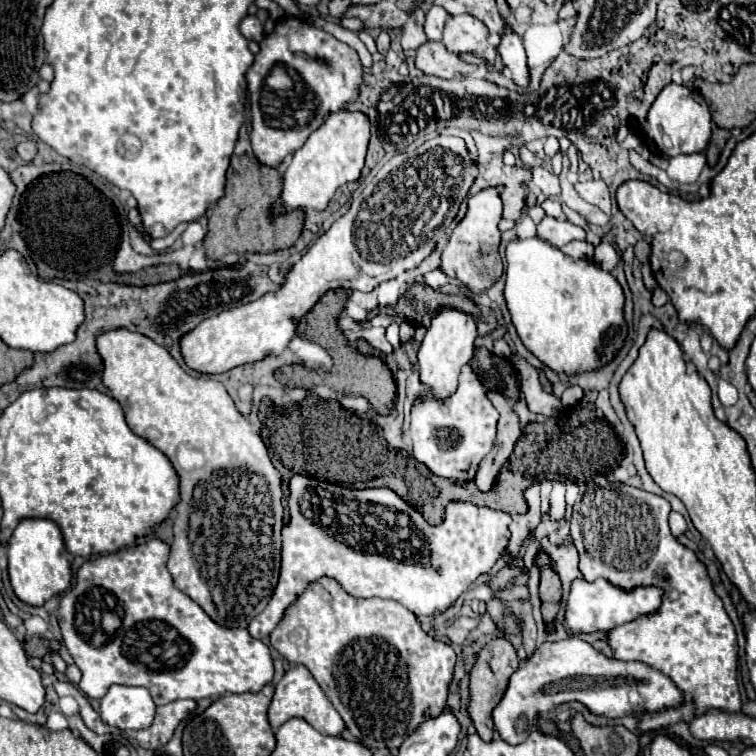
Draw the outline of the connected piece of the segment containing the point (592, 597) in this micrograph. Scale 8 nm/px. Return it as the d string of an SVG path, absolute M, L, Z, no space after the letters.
M577 578L571 582L571 592L565 604L565 620L563 626L569 634L593 634L593 632L611 632L613 628L633 622L639 616L649 616L659 610L663 602L663 590L659 586L637 586L631 590L619 588L605 578L597 578L587 582L585 578Z

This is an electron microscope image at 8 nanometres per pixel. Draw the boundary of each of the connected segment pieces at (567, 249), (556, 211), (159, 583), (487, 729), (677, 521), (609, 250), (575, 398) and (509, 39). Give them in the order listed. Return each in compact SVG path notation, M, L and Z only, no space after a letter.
M571 241L560 250L575 259L593 260L594 245L586 241Z
M546 199L541 205L547 216L559 218L562 214L562 207L559 201Z
M149 538L143 544L131 546L131 548L123 548L119 552L113 554L103 554L97 560L87 560L79 570L77 570L77 582L75 586L63 594L61 604L59 604L59 626L63 632L63 644L67 646L69 654L73 656L77 668L81 670L83 678L79 682L79 688L89 696L89 698L103 698L107 694L107 690L113 684L123 684L123 686L143 686L151 692L153 700L157 706L169 704L173 700L179 698L193 698L193 700L201 700L201 698L219 698L223 694L243 694L243 692L251 692L257 694L263 686L271 684L273 680L273 660L269 654L269 646L263 644L261 640L255 640L245 628L223 628L219 624L215 624L199 604L195 604L187 594L183 594L181 590L175 588L171 574L167 570L167 556L169 556L169 546L165 542L161 542L159 538Z
M497 638L491 640L489 644L485 644L477 656L477 664L471 670L471 704L469 704L469 714L473 718L473 724L477 728L477 734L485 740L491 742L493 738L493 708L499 704L499 700L503 698L505 690L507 690L507 682L511 678L511 674L519 668L519 658L515 654L515 648L505 640L505 638Z
M671 512L671 516L669 516L669 526L671 526L671 534L673 536L681 536L681 534L685 534L685 530L687 530L687 522L685 522L685 518L681 516L681 514L677 514L677 512Z
M599 244L595 248L595 262L605 270L605 272L611 272L617 262L619 262L619 256L615 252L615 248L611 244Z
M569 386L569 388L563 392L563 396L561 396L561 404L563 404L563 406L573 406L573 404L577 404L581 398L583 398L583 390L581 390L579 386Z
M503 34L499 44L499 56L503 60L503 66L511 70L511 80L519 88L527 88L531 82L529 68L527 68L527 56L523 42L517 34Z

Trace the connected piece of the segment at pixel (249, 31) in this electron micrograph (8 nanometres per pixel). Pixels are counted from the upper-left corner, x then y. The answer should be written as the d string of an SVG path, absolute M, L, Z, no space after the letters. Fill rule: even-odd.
M245 16L243 18L243 22L241 22L241 34L247 40L255 40L255 42L261 42L265 38L263 24L257 20L257 16Z

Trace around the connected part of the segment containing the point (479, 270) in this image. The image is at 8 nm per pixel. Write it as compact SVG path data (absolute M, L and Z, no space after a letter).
M485 188L483 192L469 198L469 210L465 220L461 220L449 238L449 244L441 252L441 270L449 278L461 280L465 288L473 294L487 292L503 274L503 262L499 256L499 220L501 220L503 204L499 200L499 192L495 188Z

